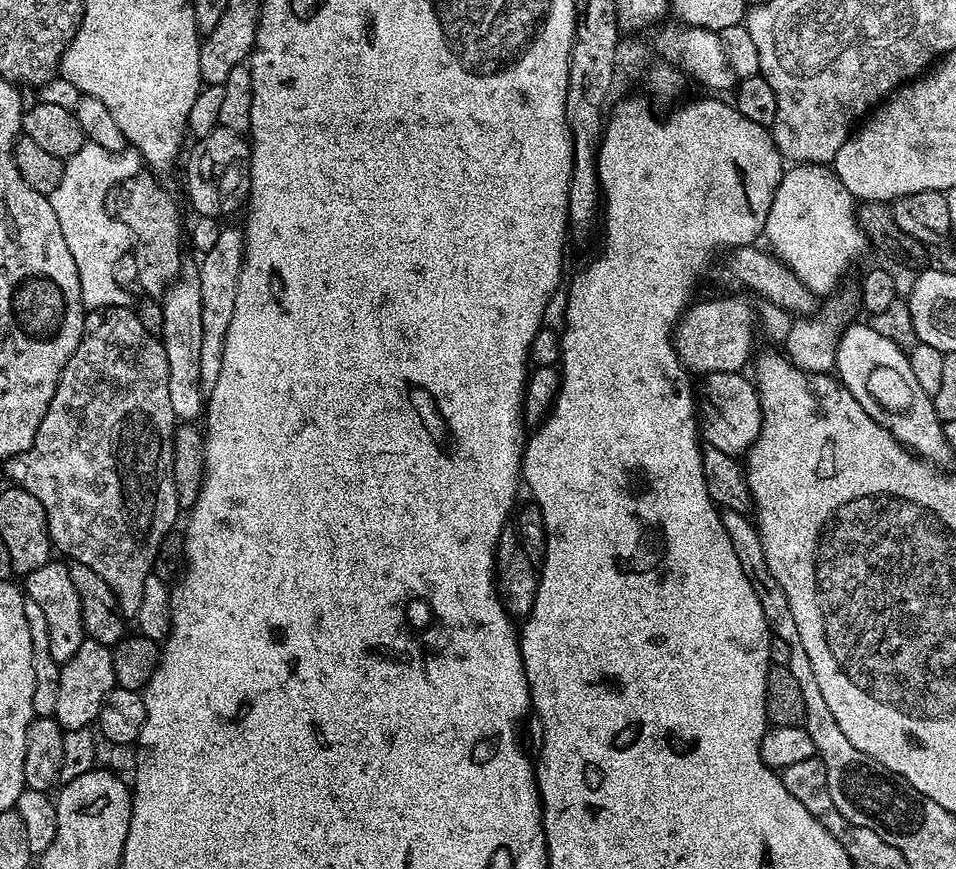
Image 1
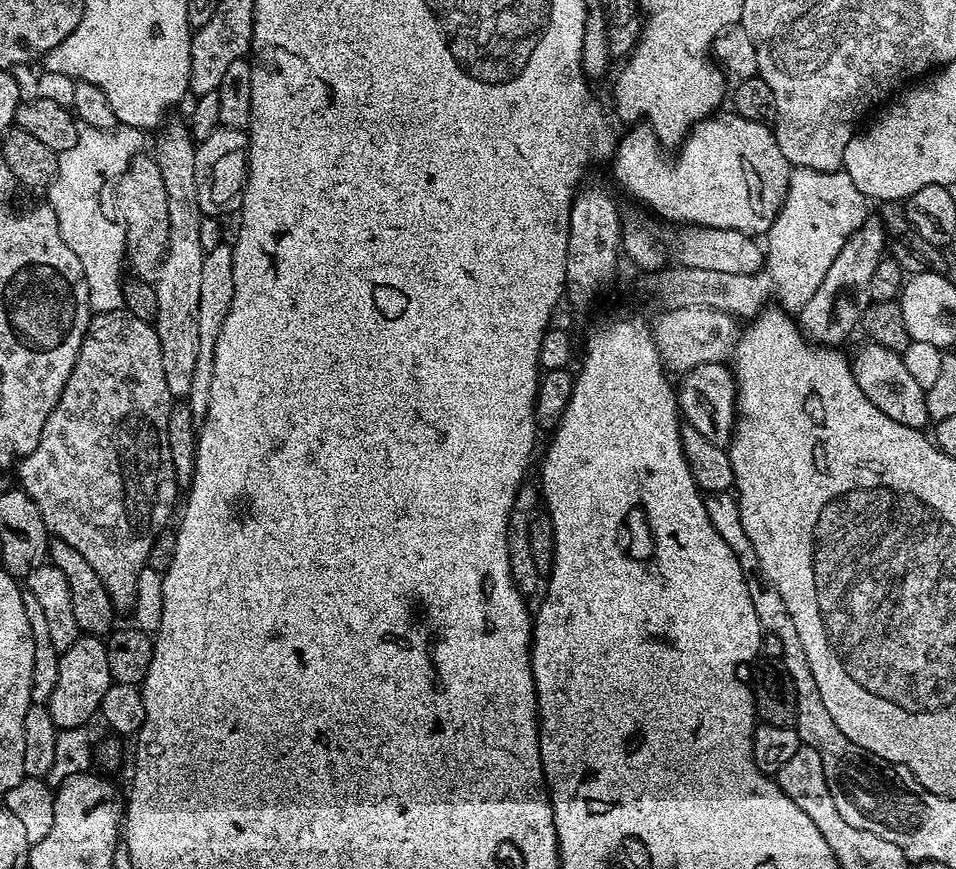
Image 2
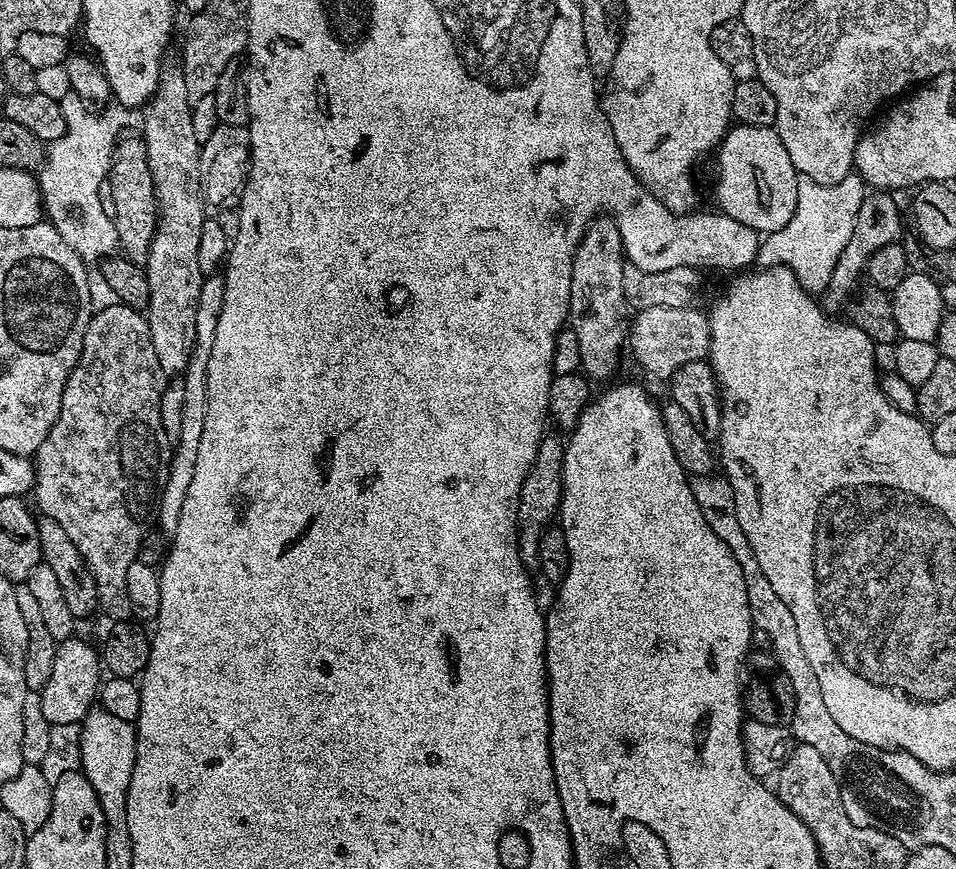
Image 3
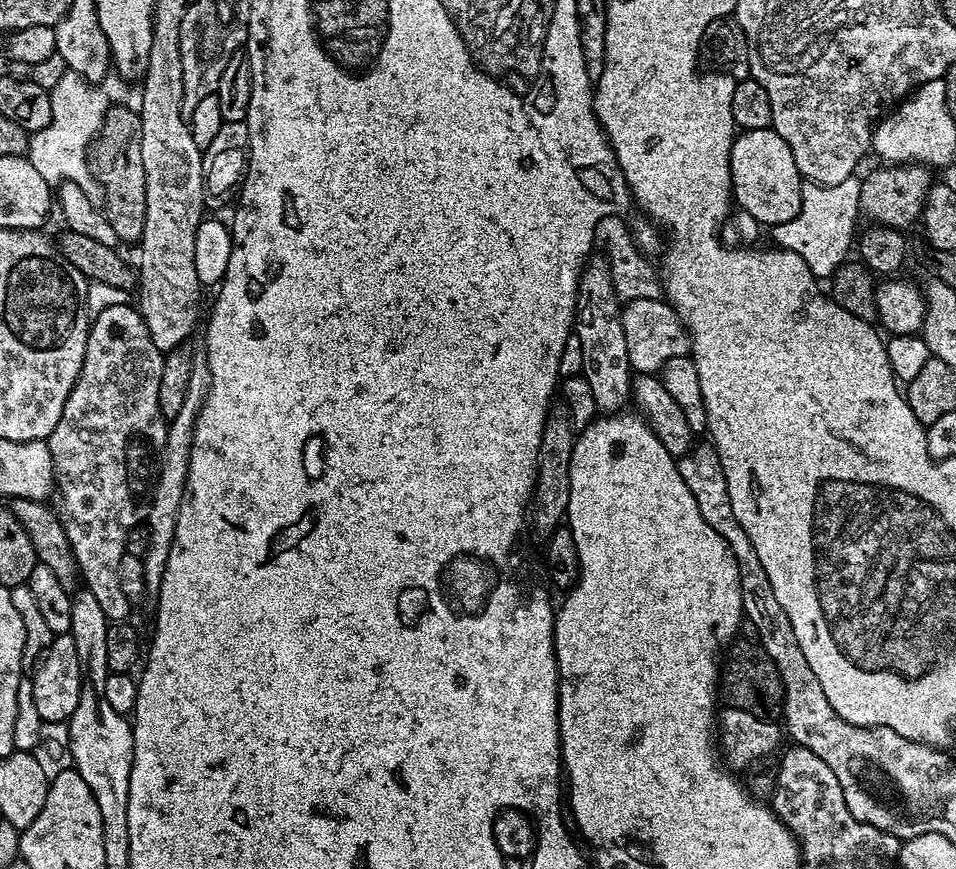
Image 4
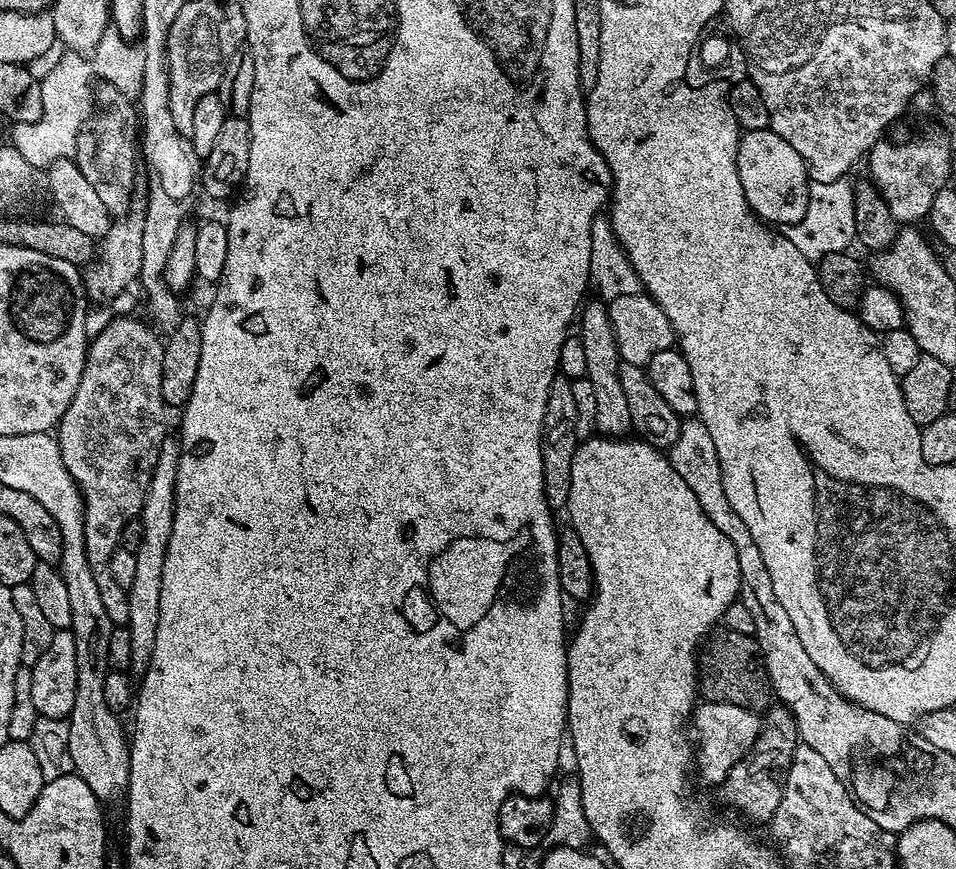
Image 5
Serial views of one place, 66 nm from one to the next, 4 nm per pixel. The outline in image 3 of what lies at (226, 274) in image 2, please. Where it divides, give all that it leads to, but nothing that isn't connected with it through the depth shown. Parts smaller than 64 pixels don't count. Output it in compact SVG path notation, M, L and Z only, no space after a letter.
M205 275L202 290L198 294L198 314L194 317L194 350L188 368L182 374L186 395L182 401L182 427L174 438L171 451L170 478L166 503L158 520L159 531L165 537L176 535L176 517L182 514L190 482L194 482L194 466L198 462L198 445L202 443L202 429L206 427L206 406L208 405L208 367L214 350L214 330L218 330L218 314L222 314L222 298L226 298L223 275Z

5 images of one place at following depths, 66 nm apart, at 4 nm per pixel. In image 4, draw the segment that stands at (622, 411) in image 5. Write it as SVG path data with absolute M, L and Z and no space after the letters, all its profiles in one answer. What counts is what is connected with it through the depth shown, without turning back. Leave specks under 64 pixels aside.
M600 254L595 256L593 255L585 263L584 270L580 273L576 291L574 334L578 338L578 343L582 345L582 375L590 386L596 407L601 413L611 414L629 407L634 373L626 354L626 333L622 330L622 318L620 317L622 303L615 294L607 259Z

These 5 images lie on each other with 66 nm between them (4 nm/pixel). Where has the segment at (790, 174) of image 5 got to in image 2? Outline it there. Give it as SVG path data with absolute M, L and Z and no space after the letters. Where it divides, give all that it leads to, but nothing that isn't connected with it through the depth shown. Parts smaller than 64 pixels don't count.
M724 111L698 121L685 136L684 143L679 145L675 153L677 156L673 160L664 157L665 149L647 123L640 122L629 127L632 129L621 140L619 137L615 145L616 165L613 166L612 172L616 175L617 182L634 199L641 200L648 208L653 208L662 219L673 220L673 225L699 224L706 228L767 234L784 204L793 165L789 164L786 154L782 154L775 131L769 125L746 122L746 118L742 118L738 113Z

